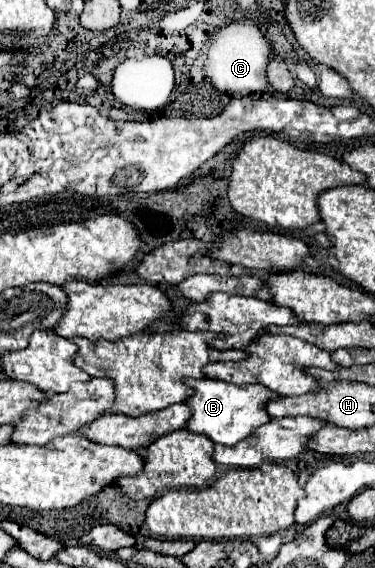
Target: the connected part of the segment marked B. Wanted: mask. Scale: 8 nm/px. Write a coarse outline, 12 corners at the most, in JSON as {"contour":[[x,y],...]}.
{"contour":[[187,378],[187,430],[233,446],[279,398],[259,384]]}

